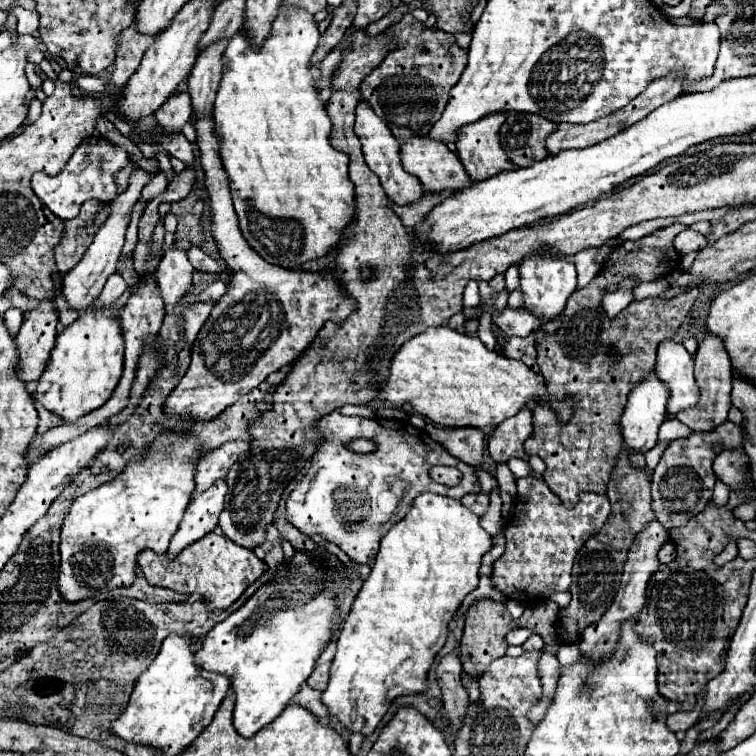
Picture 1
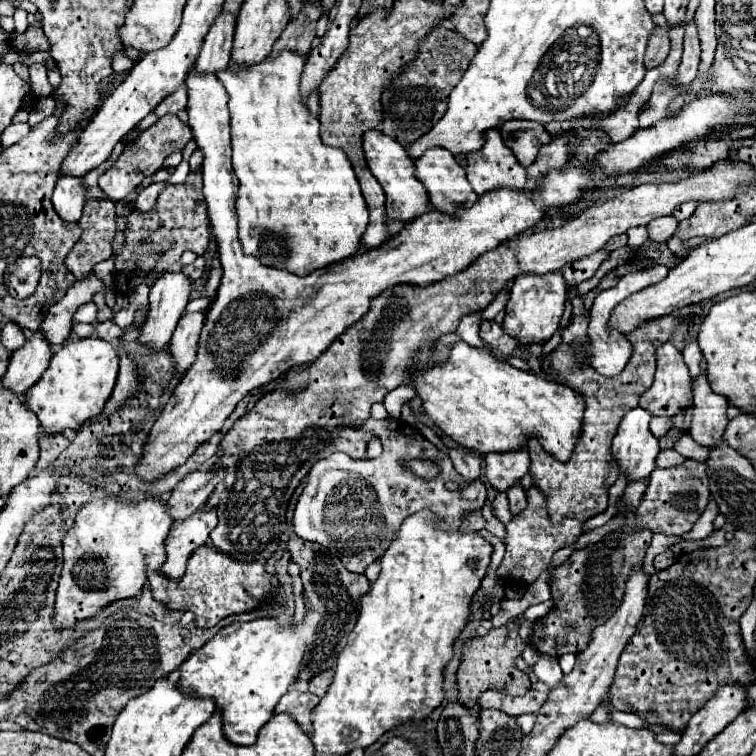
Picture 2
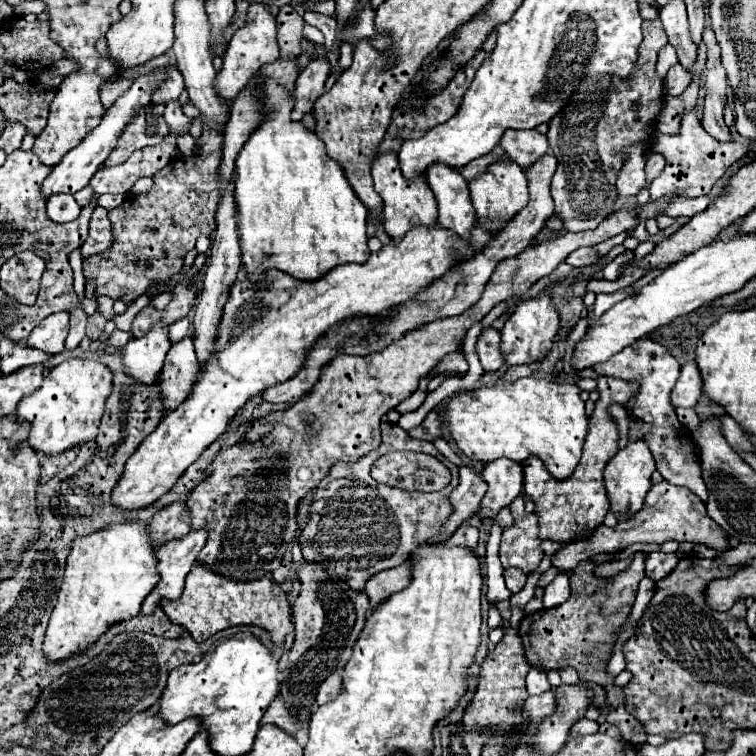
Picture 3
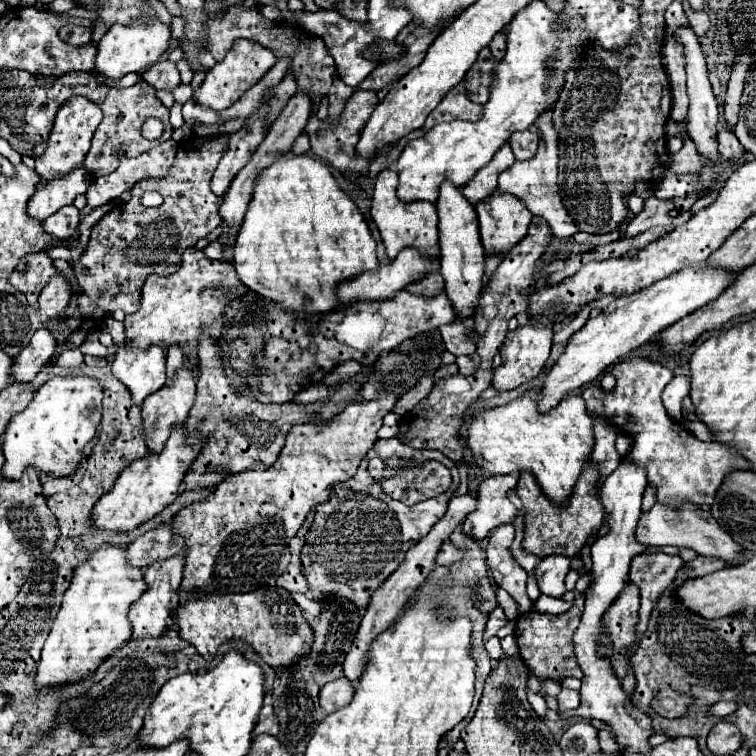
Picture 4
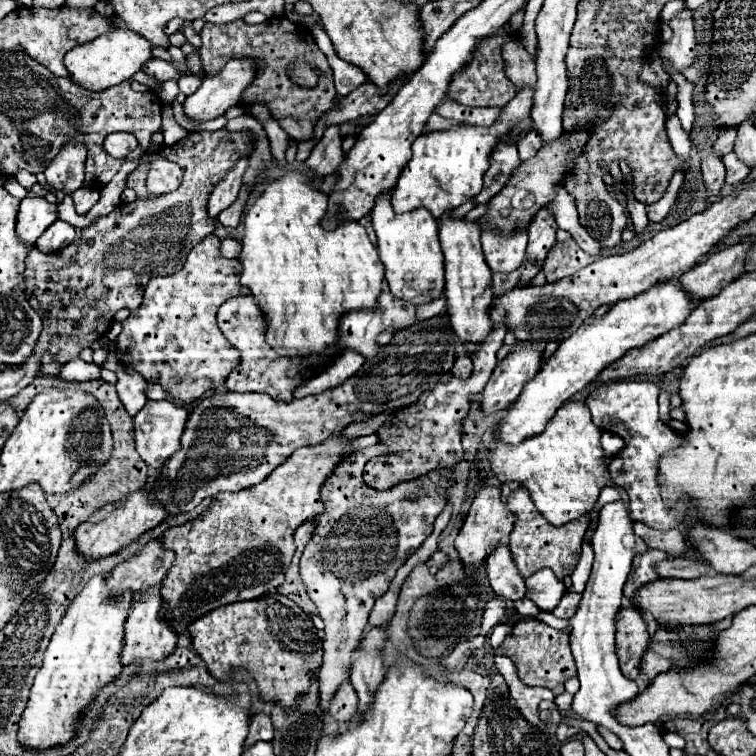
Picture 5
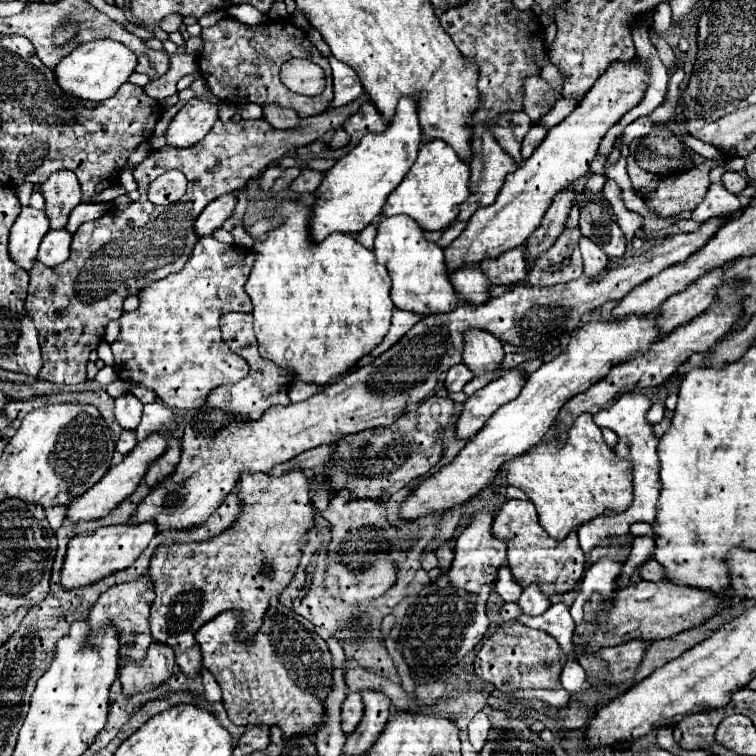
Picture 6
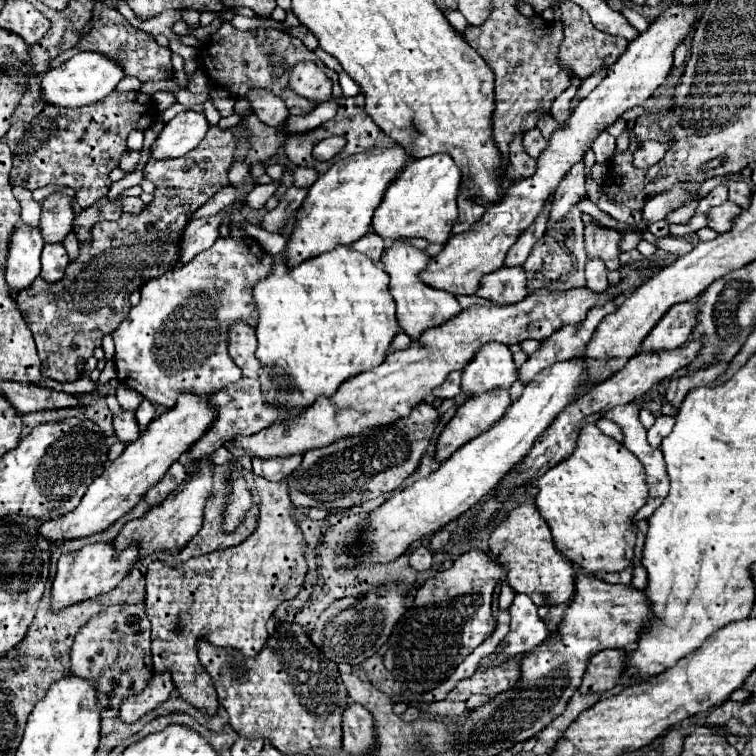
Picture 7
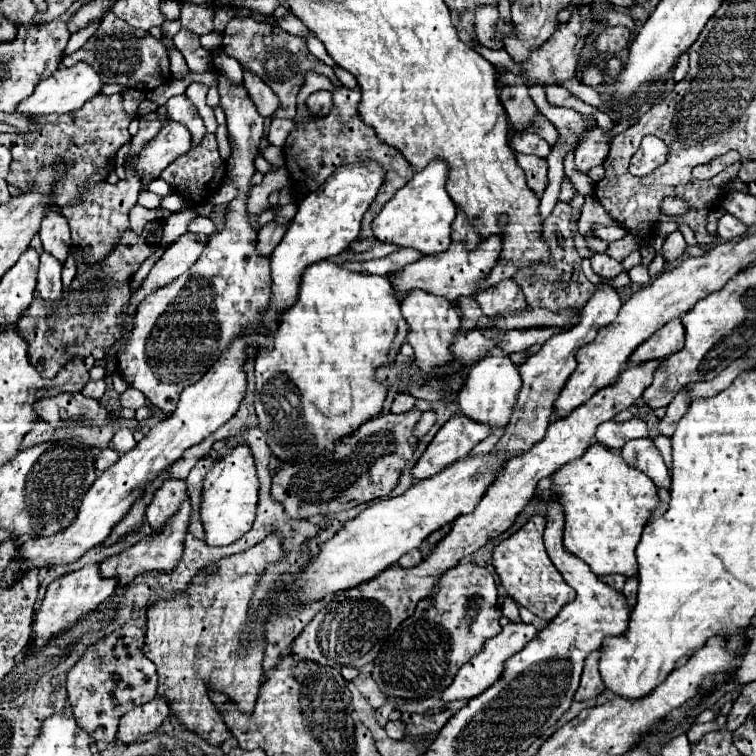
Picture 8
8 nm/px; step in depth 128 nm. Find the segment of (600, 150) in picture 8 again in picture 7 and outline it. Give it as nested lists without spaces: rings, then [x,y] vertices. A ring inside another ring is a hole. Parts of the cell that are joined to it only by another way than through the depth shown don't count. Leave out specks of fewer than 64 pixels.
[[[580,160],[580,162],[578,162],[574,168],[570,168],[570,172],[562,178],[562,184],[558,184],[548,224],[554,224],[554,222],[562,220],[562,218],[566,216],[566,212],[568,212],[572,206],[576,206],[580,198],[584,198],[584,194],[586,194],[584,182],[586,182],[586,168],[584,168],[584,160]]]

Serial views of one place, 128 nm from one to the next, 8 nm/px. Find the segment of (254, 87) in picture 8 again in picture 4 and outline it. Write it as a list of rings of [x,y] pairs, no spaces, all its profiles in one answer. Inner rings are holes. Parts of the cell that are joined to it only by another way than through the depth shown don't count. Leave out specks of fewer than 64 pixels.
[[[356,90],[356,92],[350,96],[350,100],[346,102],[346,108],[344,108],[344,112],[342,112],[342,116],[340,116],[340,120],[338,120],[336,126],[332,126],[328,120],[322,122],[322,120],[318,120],[316,116],[312,116],[312,118],[308,120],[308,124],[306,124],[306,128],[304,128],[304,132],[308,134],[310,144],[312,144],[310,152],[312,152],[314,156],[322,158],[324,162],[328,162],[330,166],[334,166],[334,168],[340,170],[340,172],[344,172],[344,170],[356,170],[356,172],[366,174],[366,168],[368,168],[370,160],[360,158],[360,156],[356,154],[356,144],[358,144],[358,138],[360,138],[360,130],[364,128],[366,120],[370,118],[372,110],[376,108],[376,104],[378,104],[378,96],[376,96],[374,92]]]

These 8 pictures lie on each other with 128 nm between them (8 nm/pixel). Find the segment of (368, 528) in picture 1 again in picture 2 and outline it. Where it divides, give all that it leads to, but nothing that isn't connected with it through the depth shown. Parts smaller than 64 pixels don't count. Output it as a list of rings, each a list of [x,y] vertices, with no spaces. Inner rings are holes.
[[[368,418],[368,420],[364,420],[364,424],[358,424],[358,426],[364,428],[366,432],[372,432],[378,438],[382,438],[382,446],[384,446],[382,456],[378,456],[374,460],[352,460],[350,456],[344,456],[342,452],[334,452],[328,458],[316,462],[308,474],[308,484],[306,484],[302,496],[296,504],[296,510],[294,510],[296,536],[302,540],[308,540],[308,542],[318,542],[322,548],[336,554],[340,558],[340,562],[346,566],[346,570],[362,574],[372,562],[380,560],[382,552],[386,552],[386,548],[390,548],[390,540],[394,540],[394,536],[398,536],[398,528],[402,526],[402,520],[406,520],[414,512],[420,512],[422,508],[430,508],[430,512],[434,512],[442,520],[442,530],[452,530],[452,528],[460,528],[466,514],[476,512],[484,506],[484,502],[486,502],[484,484],[478,480],[472,486],[464,486],[462,476],[452,466],[452,460],[444,452],[440,452],[434,444],[430,444],[428,440],[406,436],[400,430],[398,420],[394,420],[394,418],[384,418],[384,420]],[[404,456],[432,460],[440,466],[442,472],[432,482],[420,480],[410,470],[406,470],[402,466]],[[446,482],[460,484],[460,490],[454,490],[454,492],[448,490]]]

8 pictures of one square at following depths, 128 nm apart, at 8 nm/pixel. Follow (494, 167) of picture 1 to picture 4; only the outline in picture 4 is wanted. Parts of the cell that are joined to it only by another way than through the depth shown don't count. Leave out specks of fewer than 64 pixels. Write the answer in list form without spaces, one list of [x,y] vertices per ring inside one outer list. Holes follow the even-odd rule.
[[[494,192],[492,196],[488,196],[480,204],[476,204],[476,212],[478,212],[480,236],[482,236],[482,244],[484,244],[486,252],[510,252],[510,248],[514,248],[514,244],[524,240],[524,236],[528,232],[528,224],[532,220],[532,214],[522,204],[522,200],[518,200],[512,194],[498,194],[498,192]]]

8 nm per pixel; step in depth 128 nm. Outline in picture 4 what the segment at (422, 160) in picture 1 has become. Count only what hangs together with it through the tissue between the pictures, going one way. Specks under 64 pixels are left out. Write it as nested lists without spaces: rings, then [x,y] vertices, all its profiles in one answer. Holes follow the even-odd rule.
[[[444,182],[440,188],[440,198],[436,202],[438,208],[438,230],[440,230],[440,274],[446,282],[446,294],[458,312],[458,318],[474,316],[480,306],[480,290],[482,290],[482,272],[484,272],[484,248],[478,232],[478,218],[470,202],[462,196],[460,188],[452,182]]]

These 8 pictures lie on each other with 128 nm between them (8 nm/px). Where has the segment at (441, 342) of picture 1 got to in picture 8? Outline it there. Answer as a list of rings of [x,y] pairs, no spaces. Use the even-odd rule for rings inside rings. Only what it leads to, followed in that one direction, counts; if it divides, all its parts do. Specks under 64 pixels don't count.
[[[592,444],[586,454],[552,476],[552,492],[562,492],[556,500],[564,506],[566,528],[564,548],[584,560],[596,576],[638,574],[634,548],[654,510],[660,506],[656,486],[640,470],[630,468],[618,452]]]

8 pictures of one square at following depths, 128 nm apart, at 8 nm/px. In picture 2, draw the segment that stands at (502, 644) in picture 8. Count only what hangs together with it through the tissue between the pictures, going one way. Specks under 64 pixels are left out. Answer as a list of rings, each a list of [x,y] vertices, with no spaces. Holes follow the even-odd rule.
[[[684,460],[684,464],[674,468],[656,468],[638,508],[638,528],[650,528],[650,532],[660,532],[666,536],[682,536],[684,532],[692,530],[708,500],[710,492],[704,462]]]

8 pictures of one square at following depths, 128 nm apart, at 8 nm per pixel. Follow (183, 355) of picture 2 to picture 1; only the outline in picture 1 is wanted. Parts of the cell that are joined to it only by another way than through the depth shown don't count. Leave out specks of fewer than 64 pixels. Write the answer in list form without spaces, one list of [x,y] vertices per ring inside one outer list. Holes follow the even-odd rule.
[[[206,302],[206,304],[188,304],[182,312],[184,312],[184,340],[186,340],[186,348],[192,346],[198,330],[202,328],[202,324],[206,322],[206,318],[210,316],[214,302]]]

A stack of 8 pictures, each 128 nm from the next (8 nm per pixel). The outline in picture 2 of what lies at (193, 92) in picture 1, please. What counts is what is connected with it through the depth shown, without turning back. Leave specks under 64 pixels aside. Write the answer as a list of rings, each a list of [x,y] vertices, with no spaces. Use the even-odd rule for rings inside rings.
[[[220,12],[218,20],[210,26],[210,32],[206,34],[206,40],[202,44],[202,52],[198,54],[196,68],[200,72],[212,72],[228,68],[230,64],[230,52],[232,52],[232,36],[234,36],[236,16],[230,16],[230,12]]]

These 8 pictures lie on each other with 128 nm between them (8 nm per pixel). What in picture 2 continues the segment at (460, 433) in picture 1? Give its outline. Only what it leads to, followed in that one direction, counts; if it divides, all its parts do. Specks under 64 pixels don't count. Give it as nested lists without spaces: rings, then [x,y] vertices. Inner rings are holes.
[[[452,448],[450,460],[464,480],[478,480],[482,476],[482,458],[476,452],[470,452],[466,448]]]

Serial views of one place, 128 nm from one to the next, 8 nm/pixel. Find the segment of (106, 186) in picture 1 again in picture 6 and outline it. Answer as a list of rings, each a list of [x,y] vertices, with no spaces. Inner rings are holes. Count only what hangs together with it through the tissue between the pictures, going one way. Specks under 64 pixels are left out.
[[[50,230],[40,244],[38,260],[48,268],[62,264],[70,256],[70,242],[72,236],[66,230]]]

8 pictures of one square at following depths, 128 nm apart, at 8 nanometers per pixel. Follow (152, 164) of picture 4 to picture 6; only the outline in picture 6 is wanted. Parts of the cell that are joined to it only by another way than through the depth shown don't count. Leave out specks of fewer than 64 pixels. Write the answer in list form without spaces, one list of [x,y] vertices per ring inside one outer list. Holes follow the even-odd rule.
[[[170,170],[158,176],[148,188],[147,195],[155,205],[168,205],[178,202],[186,192],[186,178],[178,170]]]

